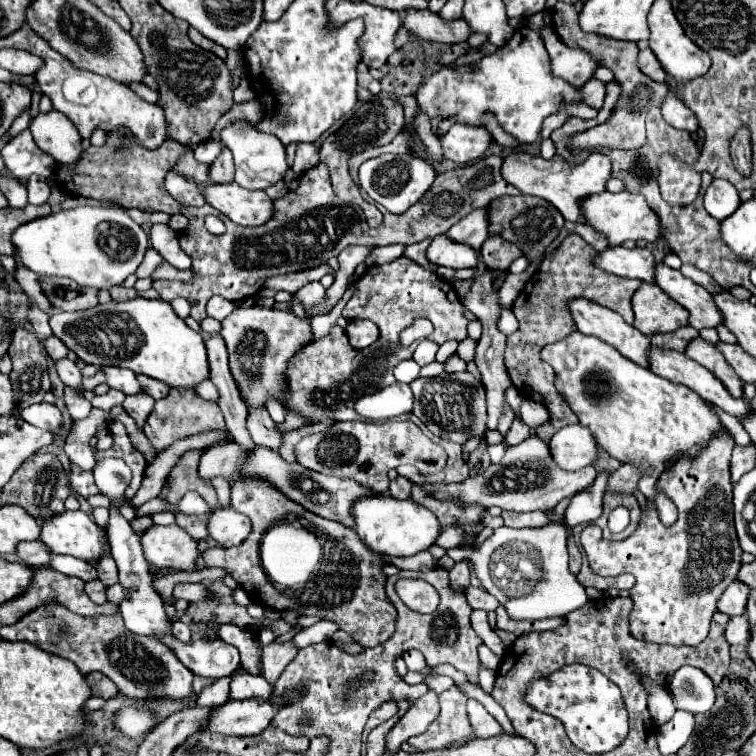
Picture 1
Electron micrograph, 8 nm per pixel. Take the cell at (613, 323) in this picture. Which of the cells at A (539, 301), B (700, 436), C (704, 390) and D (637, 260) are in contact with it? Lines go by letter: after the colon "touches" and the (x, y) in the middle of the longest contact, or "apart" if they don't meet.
A: touches (597, 304)
B: touches (612, 346)
C: touches (646, 356)
D: apart

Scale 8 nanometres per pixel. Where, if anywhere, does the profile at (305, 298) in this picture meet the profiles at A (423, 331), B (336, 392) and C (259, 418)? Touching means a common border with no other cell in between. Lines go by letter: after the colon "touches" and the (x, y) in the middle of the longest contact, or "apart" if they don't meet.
A: apart
B: apart
C: apart

